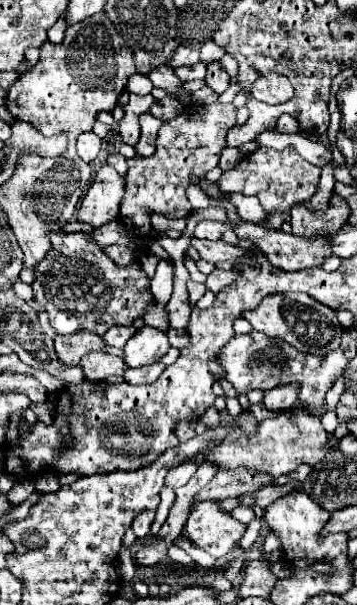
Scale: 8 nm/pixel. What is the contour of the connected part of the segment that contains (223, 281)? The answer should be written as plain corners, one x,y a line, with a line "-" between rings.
215,268
207,276
206,288
216,294
233,283
240,275
241,273
233,268
230,270

